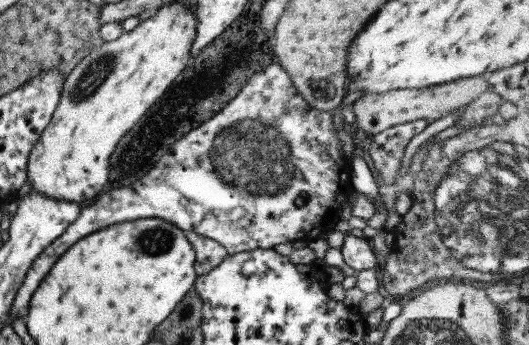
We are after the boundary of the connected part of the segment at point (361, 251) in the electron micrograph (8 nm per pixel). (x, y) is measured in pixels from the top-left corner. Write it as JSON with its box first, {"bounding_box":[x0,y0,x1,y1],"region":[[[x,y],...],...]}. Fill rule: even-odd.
{"bounding_box":[339,234,378,273],"region":[[[348,234],[339,250],[344,263],[356,273],[373,269],[378,262],[370,241],[364,237],[358,238]]]}

